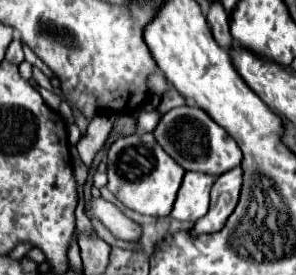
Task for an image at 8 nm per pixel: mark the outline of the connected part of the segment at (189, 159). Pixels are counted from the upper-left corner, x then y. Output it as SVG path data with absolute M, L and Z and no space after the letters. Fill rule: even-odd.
M175 107L171 111L167 111L159 125L153 131L157 143L165 149L165 153L169 157L173 157L173 161L177 165L181 165L185 171L201 171L213 177L219 177L221 173L237 167L241 163L241 149L237 147L237 143L233 141L233 137L229 137L229 133L219 127L203 109L199 107Z

